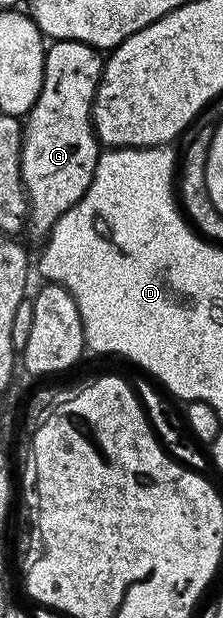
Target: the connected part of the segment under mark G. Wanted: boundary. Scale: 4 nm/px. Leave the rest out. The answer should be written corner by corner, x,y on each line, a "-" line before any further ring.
59,39
51,42
46,48
44,73
40,97
36,97
36,105
24,117
22,125
22,152
20,153
20,173
22,184
26,190
26,200
30,202
28,227
39,237
49,235
51,229
84,197
88,185
92,185
92,177
96,173
100,144
94,133
94,94
98,92
98,84
102,82
103,56
95,48
80,41

